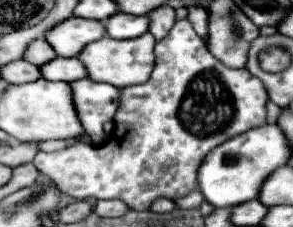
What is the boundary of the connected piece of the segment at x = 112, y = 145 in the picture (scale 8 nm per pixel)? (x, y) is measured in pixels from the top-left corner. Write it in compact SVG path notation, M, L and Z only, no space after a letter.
M187 19L175 23L169 35L155 47L155 69L151 79L141 85L121 89L121 105L115 115L115 131L103 145L75 143L61 151L39 151L33 159L37 169L51 177L57 189L73 199L121 199L133 211L149 211L155 199L181 199L197 189L197 169L211 149L223 141L265 125L267 89L247 73L247 69L231 69L217 61Z

